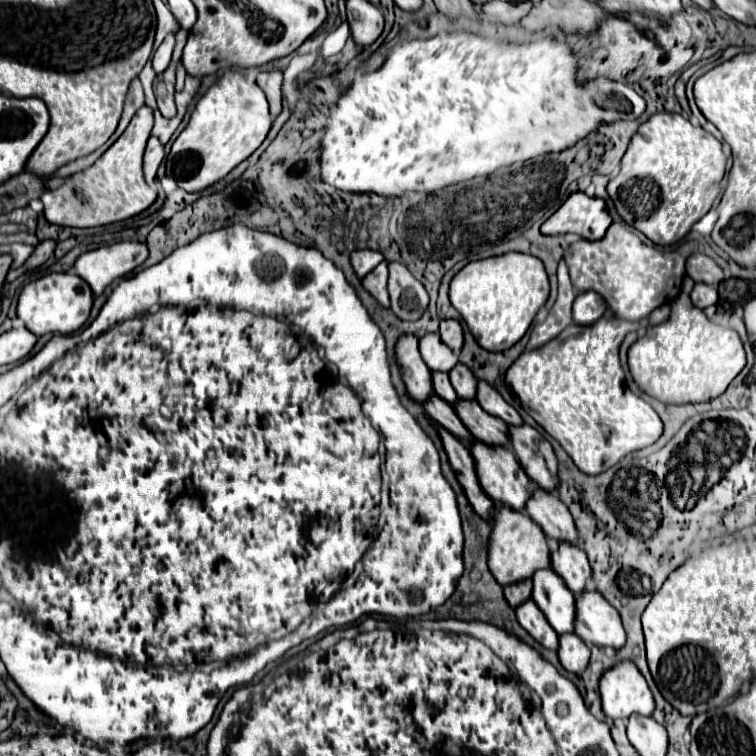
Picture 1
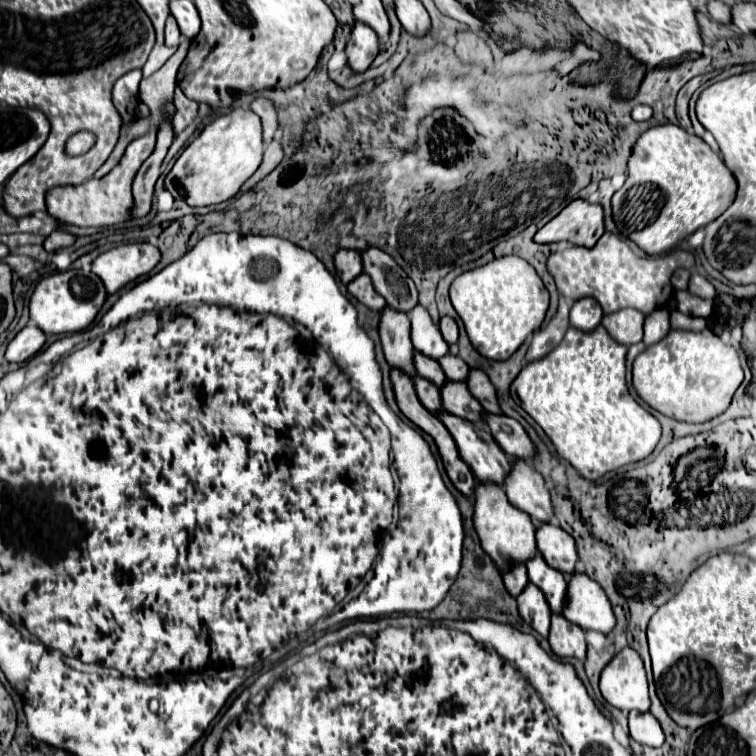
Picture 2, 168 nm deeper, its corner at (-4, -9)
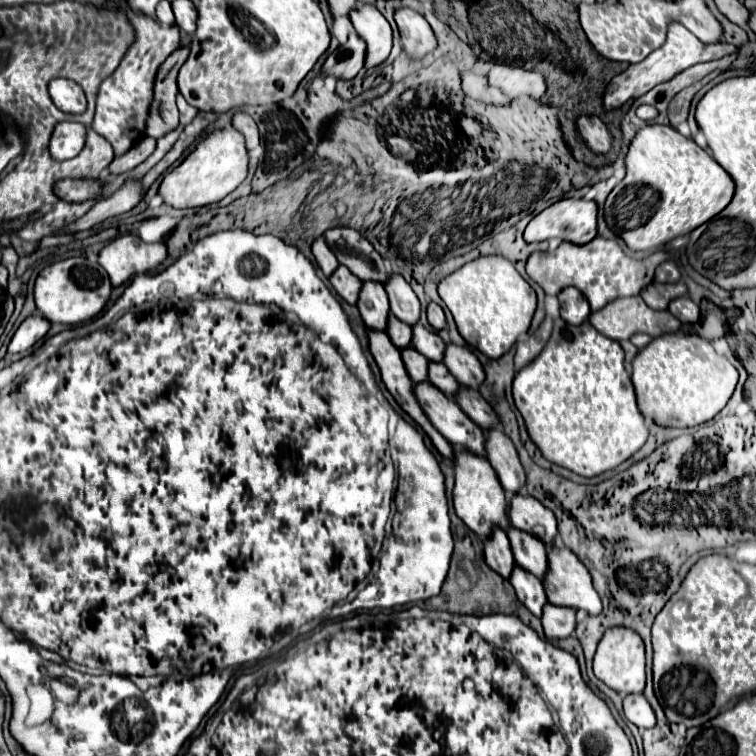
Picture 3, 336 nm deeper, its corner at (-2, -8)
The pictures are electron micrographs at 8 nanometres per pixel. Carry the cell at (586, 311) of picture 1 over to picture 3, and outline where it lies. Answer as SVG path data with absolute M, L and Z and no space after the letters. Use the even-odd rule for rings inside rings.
M574 287L562 289L562 293L558 293L558 301L560 301L560 317L570 325L580 325L588 319L590 305L578 289Z

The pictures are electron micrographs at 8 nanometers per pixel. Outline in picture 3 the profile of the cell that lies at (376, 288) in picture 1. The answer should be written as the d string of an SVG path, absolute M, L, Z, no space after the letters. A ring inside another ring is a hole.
M338 267L330 277L330 285L336 289L336 293L350 305L356 303L358 299L358 291L362 287L362 281L358 277L354 277L346 267Z

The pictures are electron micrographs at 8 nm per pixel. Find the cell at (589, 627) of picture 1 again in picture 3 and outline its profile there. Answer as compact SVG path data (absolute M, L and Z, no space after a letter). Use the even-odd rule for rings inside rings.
M558 545L548 549L548 561L550 569L546 569L546 577L542 579L548 601L552 605L584 609L590 615L598 615L602 603L582 561L568 547Z

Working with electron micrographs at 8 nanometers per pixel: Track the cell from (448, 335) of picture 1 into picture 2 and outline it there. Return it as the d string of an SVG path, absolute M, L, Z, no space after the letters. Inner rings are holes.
M448 316L440 318L440 332L442 332L442 336L444 336L444 340L448 344L458 342L458 326L456 326L456 322L452 318L448 318Z

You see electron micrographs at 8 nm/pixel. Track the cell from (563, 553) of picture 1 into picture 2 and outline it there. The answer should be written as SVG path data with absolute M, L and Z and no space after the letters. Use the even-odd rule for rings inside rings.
M540 524L536 530L536 542L538 552L542 554L548 566L560 570L566 576L576 572L578 552L570 534L566 534L562 528L554 524Z

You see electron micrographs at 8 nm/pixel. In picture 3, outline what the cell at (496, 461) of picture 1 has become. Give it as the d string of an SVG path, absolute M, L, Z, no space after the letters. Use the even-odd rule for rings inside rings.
M430 381L414 385L412 391L424 415L454 447L464 447L476 455L486 455L484 431L470 421L470 417L454 401L450 401L450 397L438 393Z

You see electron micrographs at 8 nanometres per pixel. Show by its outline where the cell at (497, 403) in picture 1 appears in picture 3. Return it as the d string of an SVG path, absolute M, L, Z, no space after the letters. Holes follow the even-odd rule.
M448 343L442 363L450 369L450 373L456 377L456 381L458 381L460 385L476 387L476 385L480 385L482 379L484 379L484 371L482 371L480 361L478 361L476 355L474 355L470 349L466 349L466 347L458 347L458 345L454 345L454 343Z

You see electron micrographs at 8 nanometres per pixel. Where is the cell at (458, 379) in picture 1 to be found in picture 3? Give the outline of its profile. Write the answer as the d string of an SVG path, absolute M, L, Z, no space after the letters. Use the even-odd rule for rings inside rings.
M412 325L412 337L414 337L414 349L418 349L426 359L430 361L442 361L446 343L424 325Z

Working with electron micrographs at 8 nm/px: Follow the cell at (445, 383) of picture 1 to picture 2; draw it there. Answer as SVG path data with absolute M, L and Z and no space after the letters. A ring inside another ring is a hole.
M414 354L414 364L416 364L416 372L422 376L422 378L428 378L428 382L432 382L434 386L444 386L446 378L444 378L444 372L440 370L438 362L422 356L422 354Z

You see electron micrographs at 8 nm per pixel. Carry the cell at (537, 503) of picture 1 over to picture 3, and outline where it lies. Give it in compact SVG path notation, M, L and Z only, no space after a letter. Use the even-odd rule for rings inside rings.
M492 429L490 433L486 433L486 459L496 469L498 479L508 497L524 491L526 485L524 469L520 465L514 443L502 429Z

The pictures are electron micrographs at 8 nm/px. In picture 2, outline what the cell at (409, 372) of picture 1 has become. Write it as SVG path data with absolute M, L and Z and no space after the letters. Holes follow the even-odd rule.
M386 308L380 320L380 342L390 368L414 378L416 366L412 366L414 346L410 338L410 318L402 312Z

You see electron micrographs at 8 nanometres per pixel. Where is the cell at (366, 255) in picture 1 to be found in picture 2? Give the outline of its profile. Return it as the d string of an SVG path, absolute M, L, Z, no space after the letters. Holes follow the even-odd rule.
M340 250L334 258L336 262L336 270L340 274L340 280L344 284L352 282L358 274L364 272L364 266L362 266L362 258L360 258L360 252L356 250Z

